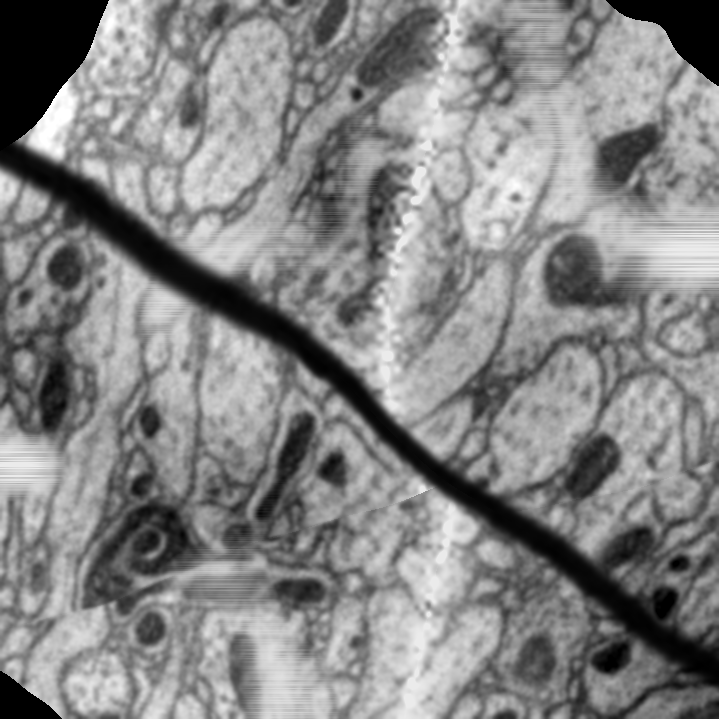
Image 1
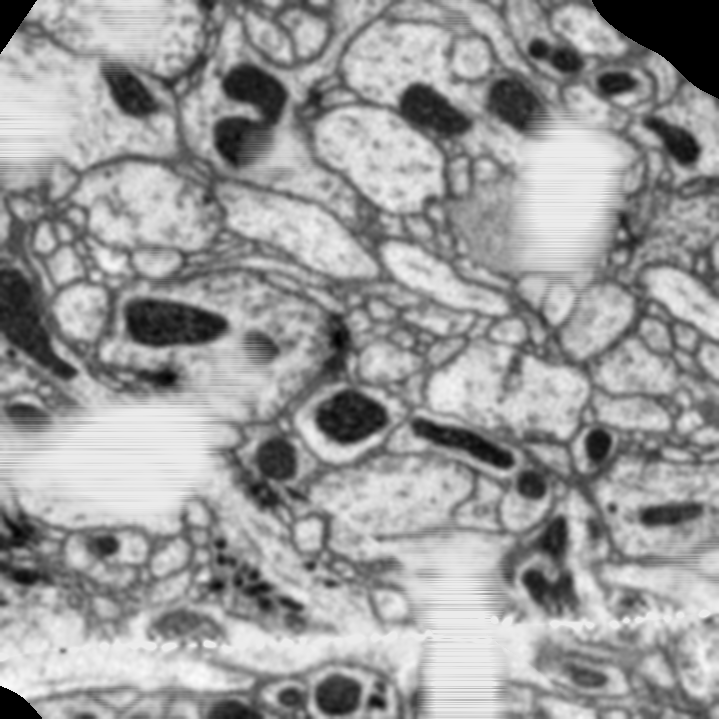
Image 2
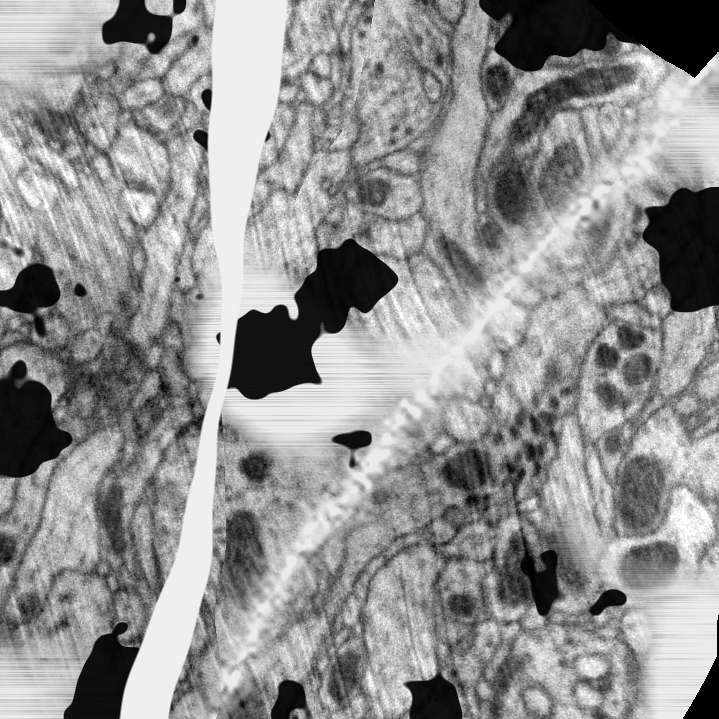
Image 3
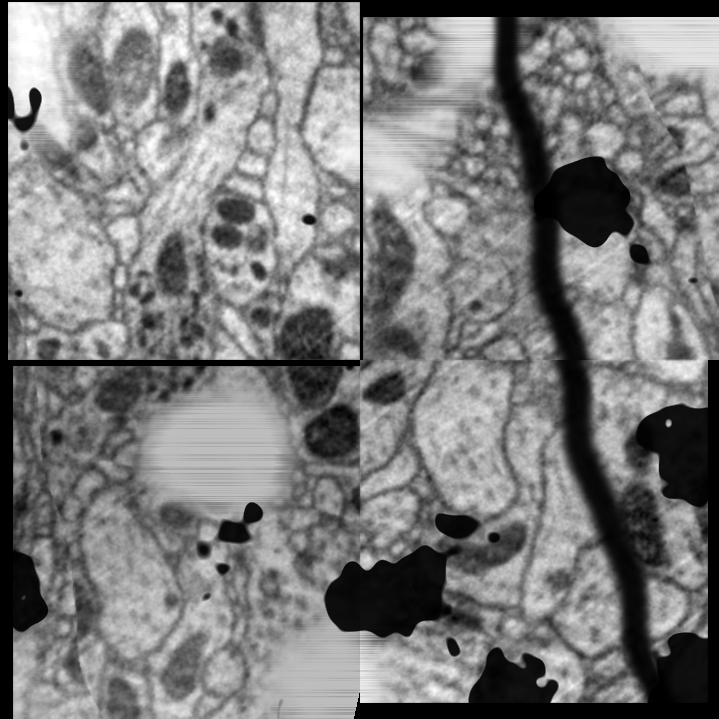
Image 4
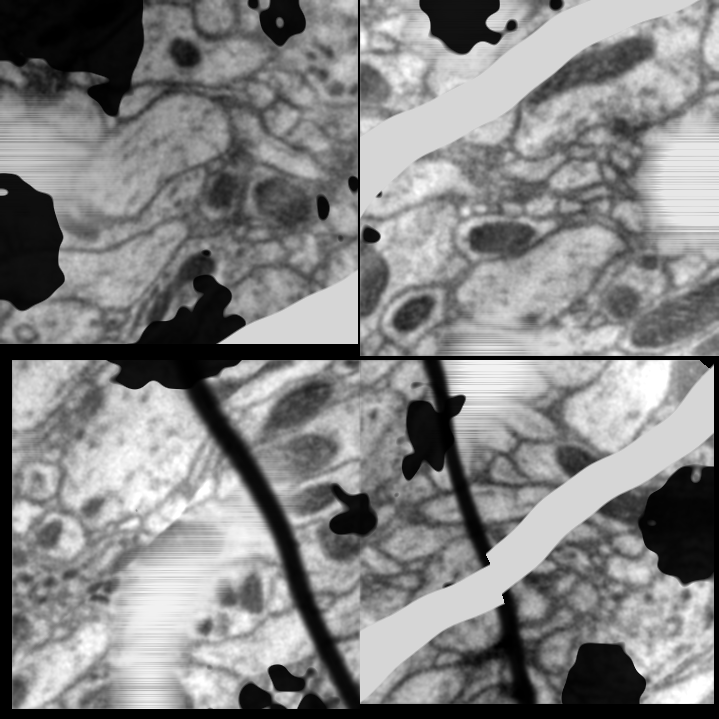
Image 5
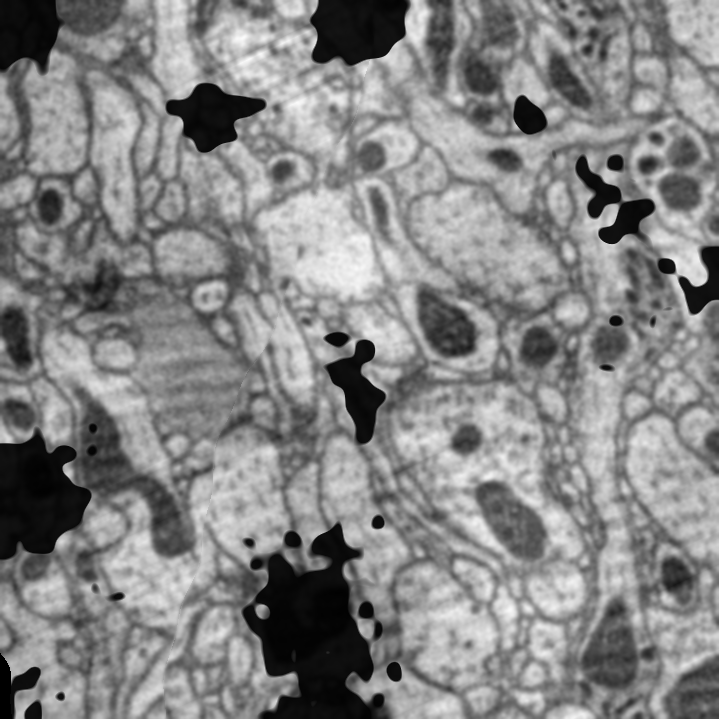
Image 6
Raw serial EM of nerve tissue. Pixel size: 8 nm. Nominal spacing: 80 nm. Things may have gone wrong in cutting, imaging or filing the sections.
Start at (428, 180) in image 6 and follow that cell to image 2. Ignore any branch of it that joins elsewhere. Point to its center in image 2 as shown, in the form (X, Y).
(480, 512)

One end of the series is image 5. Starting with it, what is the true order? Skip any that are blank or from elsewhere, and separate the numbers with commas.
5, 4, 3, 6, 2, 1

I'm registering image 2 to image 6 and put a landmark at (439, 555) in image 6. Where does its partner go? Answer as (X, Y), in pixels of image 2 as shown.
(199, 250)

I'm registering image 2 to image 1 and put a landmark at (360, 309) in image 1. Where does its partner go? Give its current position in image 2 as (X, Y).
(254, 345)

